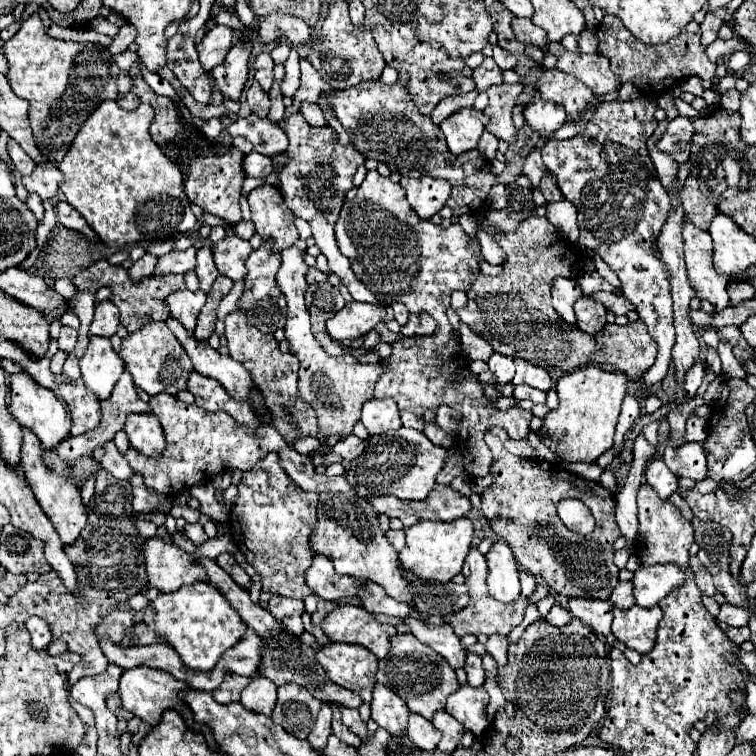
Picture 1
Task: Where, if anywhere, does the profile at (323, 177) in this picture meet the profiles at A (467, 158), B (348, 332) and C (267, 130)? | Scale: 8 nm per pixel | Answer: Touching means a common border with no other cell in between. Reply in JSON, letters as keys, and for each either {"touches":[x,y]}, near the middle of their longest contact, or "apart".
{"A":{"touches":[358,150]},"B":{"touches":[371,303]},"C":{"touches":[287,138]}}

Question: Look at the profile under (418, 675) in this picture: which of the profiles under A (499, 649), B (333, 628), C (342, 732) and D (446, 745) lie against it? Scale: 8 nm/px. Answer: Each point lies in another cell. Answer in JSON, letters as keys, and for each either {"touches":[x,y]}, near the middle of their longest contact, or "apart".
{"A":"apart","B":{"touches":[390,644]},"C":"apart","D":{"touches":[436,712]}}

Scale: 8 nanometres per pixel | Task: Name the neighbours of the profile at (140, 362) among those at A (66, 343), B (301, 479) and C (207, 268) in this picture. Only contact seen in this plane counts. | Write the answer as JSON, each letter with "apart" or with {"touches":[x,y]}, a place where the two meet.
{"A":"apart","B":{"touches":[165,392]},"C":"apart"}

